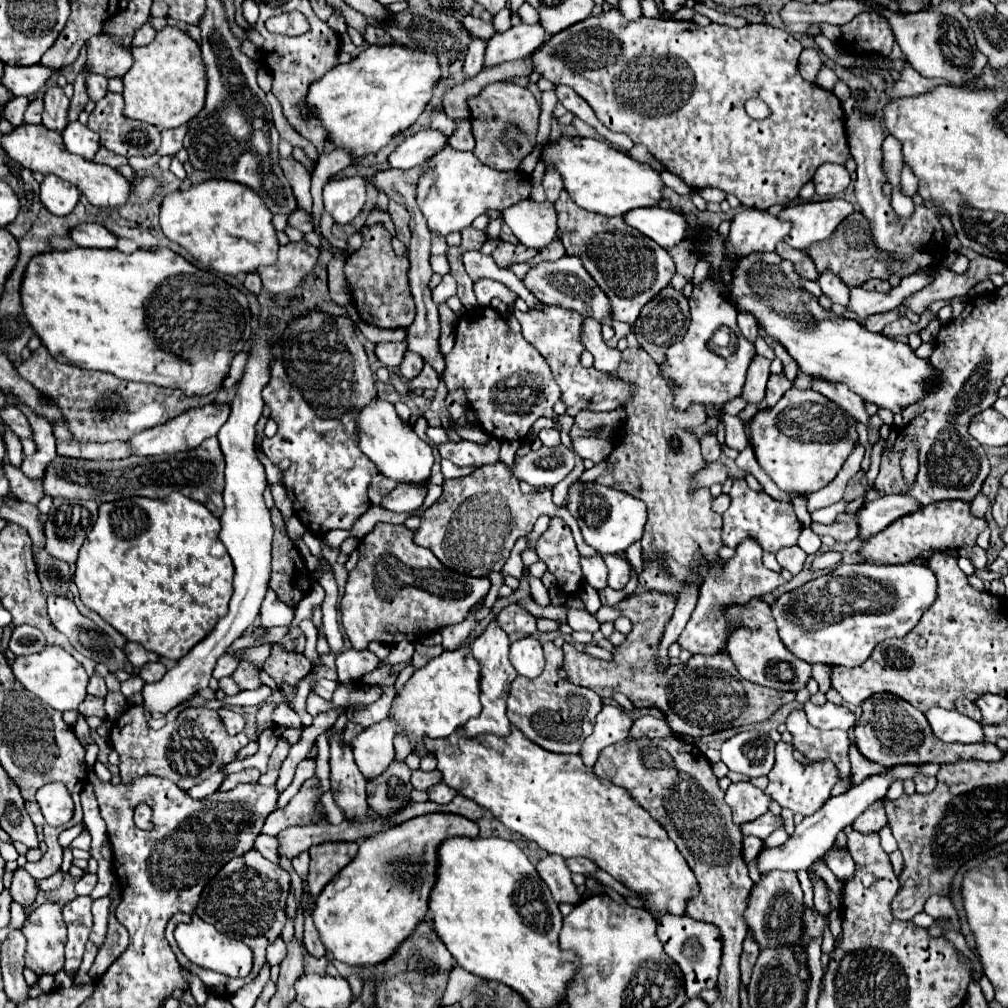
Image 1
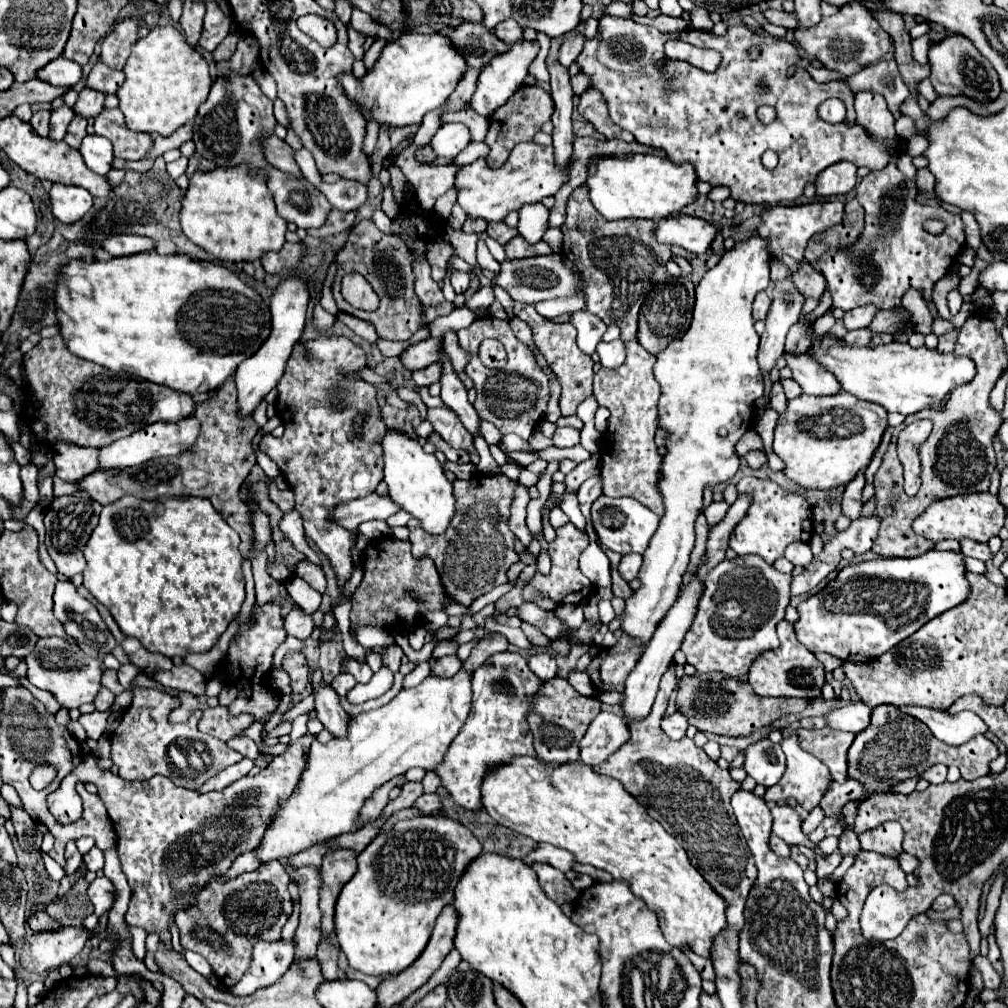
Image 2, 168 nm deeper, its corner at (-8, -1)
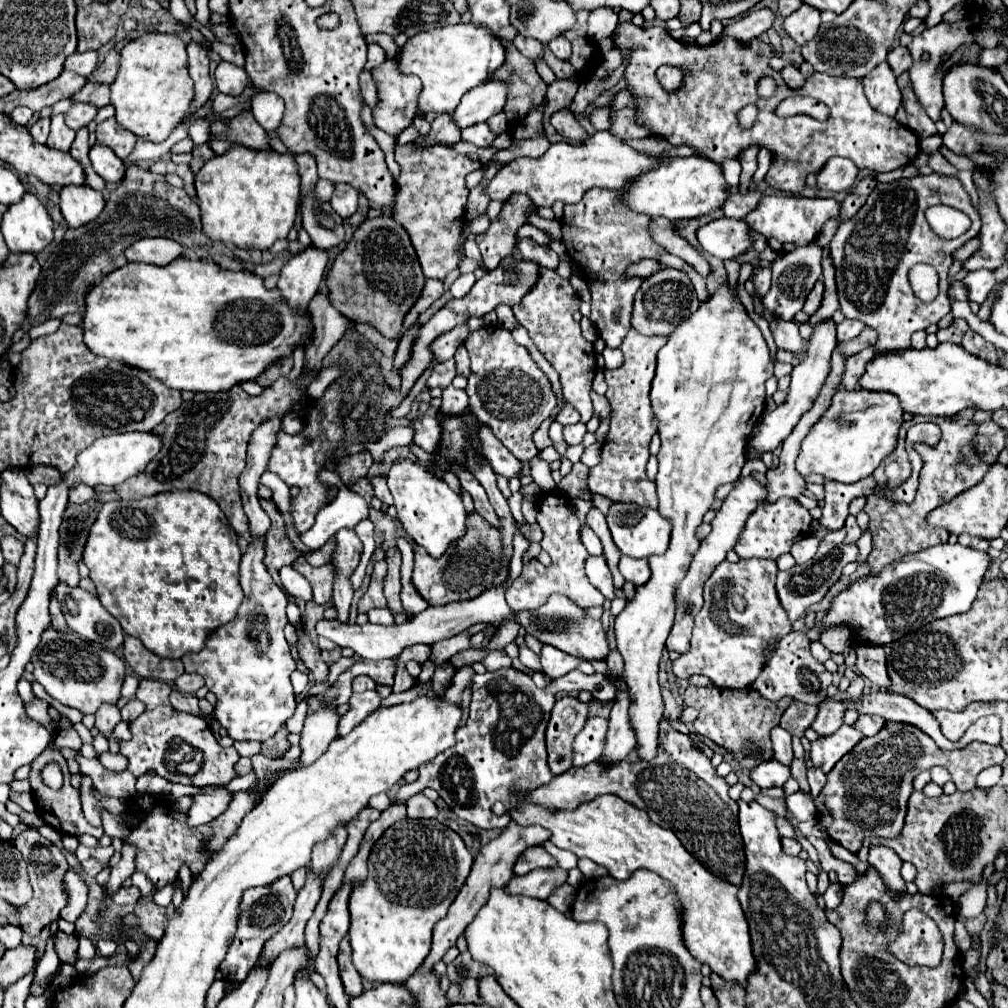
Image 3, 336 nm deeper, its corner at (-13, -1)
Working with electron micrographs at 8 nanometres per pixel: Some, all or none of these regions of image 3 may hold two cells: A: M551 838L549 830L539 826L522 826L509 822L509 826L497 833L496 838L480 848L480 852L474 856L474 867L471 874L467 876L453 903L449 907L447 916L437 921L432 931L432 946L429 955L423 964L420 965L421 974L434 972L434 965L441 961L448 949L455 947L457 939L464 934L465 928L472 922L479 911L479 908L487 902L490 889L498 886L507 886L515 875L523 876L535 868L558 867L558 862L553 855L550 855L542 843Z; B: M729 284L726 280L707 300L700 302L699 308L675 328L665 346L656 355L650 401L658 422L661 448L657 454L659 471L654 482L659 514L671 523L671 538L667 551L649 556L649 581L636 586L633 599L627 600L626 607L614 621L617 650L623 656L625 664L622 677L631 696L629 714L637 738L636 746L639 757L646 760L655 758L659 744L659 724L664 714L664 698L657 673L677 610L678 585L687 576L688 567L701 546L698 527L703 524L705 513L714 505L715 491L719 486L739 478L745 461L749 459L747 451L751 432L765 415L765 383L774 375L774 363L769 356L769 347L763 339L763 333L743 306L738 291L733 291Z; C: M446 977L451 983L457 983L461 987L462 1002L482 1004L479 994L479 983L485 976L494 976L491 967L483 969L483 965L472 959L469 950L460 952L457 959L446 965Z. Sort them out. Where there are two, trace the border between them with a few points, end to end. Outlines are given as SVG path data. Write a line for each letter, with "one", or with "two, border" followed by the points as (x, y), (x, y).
A: two, border (541, 844), (535, 844), (527, 848), (519, 856), (513, 865), (514, 875)
B: one
C: one

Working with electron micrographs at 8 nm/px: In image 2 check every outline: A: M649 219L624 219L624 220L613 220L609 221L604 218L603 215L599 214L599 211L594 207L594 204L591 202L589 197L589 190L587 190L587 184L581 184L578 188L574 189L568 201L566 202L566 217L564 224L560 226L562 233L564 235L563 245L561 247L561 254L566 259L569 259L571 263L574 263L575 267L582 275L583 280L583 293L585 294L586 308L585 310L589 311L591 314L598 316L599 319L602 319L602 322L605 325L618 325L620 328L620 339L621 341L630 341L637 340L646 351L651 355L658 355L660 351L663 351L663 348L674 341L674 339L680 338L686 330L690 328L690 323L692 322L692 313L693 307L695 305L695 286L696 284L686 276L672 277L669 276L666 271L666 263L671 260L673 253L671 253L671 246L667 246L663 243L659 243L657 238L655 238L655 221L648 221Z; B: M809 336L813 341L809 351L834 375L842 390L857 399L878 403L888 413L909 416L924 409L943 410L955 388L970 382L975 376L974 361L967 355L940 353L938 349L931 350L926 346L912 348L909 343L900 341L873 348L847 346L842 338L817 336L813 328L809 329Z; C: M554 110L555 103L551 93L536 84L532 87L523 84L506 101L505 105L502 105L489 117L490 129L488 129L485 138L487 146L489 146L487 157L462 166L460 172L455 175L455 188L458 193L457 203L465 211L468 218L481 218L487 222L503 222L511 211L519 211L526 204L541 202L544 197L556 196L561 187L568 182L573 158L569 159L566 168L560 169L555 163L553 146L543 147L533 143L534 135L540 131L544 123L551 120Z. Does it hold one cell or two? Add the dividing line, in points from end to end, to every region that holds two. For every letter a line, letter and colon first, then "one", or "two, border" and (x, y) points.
A: two, border (669, 277), (659, 282), (643, 299), (637, 316), (637, 339)
B: one
C: two, border (532, 142), (519, 142), (509, 152), (506, 162), (497, 168), (491, 168), (485, 159)

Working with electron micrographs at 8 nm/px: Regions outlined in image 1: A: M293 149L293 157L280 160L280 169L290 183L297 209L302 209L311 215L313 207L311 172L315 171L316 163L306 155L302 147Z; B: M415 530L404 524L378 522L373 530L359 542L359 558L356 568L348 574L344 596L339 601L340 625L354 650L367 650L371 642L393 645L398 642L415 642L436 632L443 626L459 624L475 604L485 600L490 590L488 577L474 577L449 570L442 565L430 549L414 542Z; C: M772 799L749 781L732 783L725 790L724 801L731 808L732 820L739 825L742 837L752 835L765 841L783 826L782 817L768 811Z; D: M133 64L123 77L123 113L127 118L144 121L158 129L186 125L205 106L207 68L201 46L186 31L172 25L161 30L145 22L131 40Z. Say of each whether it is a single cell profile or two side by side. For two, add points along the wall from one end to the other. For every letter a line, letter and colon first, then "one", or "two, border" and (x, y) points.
A: two, border (292, 157), (301, 164), (310, 173)
B: one
C: two, border (768, 811), (753, 820), (745, 821), (739, 825)
D: two, border (157, 31), (147, 44), (131, 48)

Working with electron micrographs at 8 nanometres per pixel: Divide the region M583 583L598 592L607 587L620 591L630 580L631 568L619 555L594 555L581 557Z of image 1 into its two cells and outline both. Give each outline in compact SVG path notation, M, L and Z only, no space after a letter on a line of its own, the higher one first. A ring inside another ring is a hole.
M594 555L594 557L581 557L581 568L583 583L592 586L598 592L608 587L607 567L603 555Z
M603 555L603 559L607 567L608 587L622 590L631 578L629 563L619 555Z

